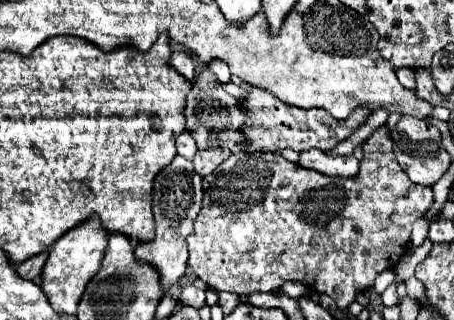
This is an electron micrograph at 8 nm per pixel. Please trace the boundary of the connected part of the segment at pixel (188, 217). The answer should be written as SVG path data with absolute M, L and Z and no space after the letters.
M180 155L160 171L154 181L154 219L156 219L156 237L150 243L138 243L134 247L134 257L138 263L148 263L156 269L162 293L178 283L178 279L186 273L188 249L186 237L194 233L194 221L202 209L202 177L196 175L190 161L182 159Z

